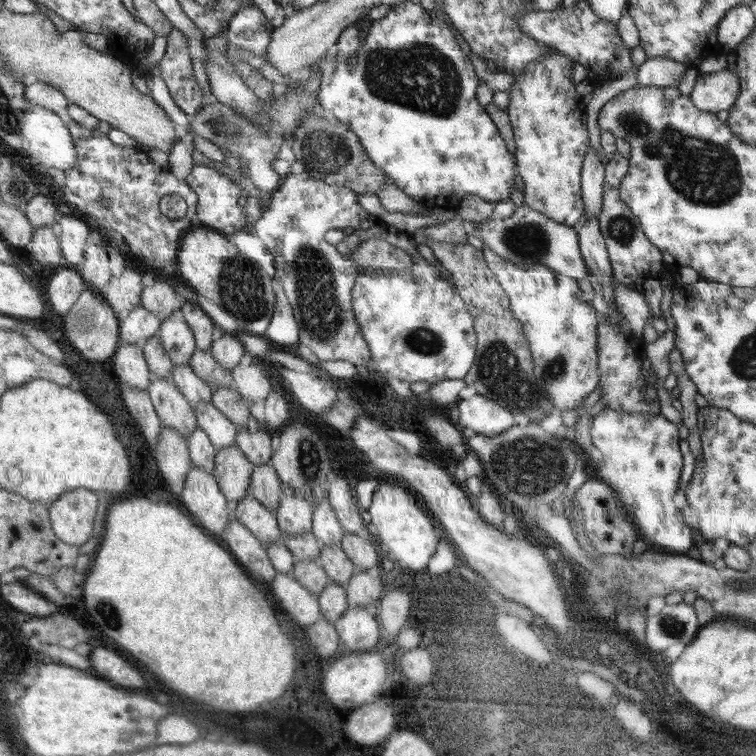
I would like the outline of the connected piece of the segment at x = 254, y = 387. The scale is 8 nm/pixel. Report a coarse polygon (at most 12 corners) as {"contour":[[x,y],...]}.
{"contour":[[262,364],[231,370],[234,388],[252,403],[272,390]]}

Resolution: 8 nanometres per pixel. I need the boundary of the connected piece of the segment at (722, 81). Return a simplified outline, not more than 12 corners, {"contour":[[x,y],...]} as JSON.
{"contour":[[731,66],[701,74],[690,94],[702,112],[729,110],[740,96]]}

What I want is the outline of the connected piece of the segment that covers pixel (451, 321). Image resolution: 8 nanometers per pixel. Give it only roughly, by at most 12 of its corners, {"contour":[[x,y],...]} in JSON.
{"contour":[[388,223],[335,247],[378,238],[408,270],[360,270],[351,292],[378,375],[463,379],[475,318],[450,282]]}

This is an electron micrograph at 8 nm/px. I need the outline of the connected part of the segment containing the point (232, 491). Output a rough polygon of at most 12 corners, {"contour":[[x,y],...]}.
{"contour":[[237,446],[215,454],[212,475],[229,501],[247,495],[255,465]]}

